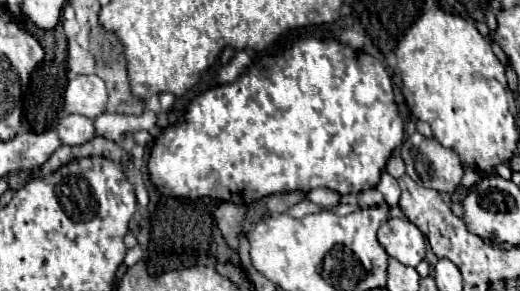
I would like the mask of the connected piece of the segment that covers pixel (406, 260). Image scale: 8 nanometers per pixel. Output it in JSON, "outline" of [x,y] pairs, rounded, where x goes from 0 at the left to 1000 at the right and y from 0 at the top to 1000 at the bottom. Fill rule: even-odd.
{"outline":[[[746,753],[727,787],[727,828],[746,869],[746,883],[769,897],[773,911],[800,918],[819,869],[815,808],[785,753]]]}

